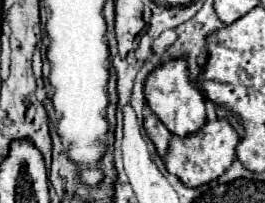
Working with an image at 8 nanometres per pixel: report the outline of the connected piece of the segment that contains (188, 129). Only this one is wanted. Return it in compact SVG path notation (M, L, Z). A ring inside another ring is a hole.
M171 60L161 68L155 68L145 82L145 100L151 112L175 136L191 136L205 124L205 98L195 86L191 86L185 60Z

